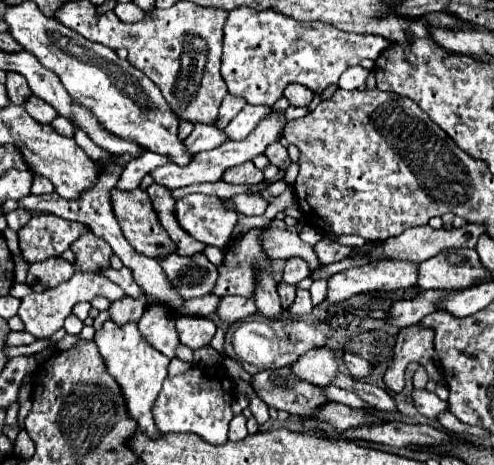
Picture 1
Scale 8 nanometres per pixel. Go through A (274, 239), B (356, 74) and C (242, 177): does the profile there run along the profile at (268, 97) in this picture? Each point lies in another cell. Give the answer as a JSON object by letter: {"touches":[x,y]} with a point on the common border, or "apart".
{"A":"apart","B":{"touches":[345,70]},"C":"apart"}

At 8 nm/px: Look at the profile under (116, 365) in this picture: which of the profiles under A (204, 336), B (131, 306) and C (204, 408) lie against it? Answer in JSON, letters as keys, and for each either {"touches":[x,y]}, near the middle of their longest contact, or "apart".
{"A":"apart","B":{"touches":[122,324]},"C":{"touches":[152,407]}}

